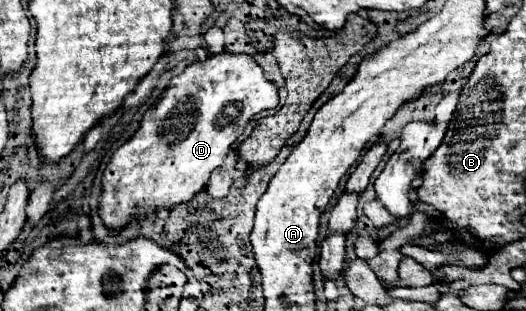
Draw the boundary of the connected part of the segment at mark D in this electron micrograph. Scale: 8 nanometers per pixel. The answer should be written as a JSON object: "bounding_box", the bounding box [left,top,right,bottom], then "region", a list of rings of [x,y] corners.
{"bounding_box":[98,53,278,235],"region":[[[220,53],[210,55],[202,63],[188,65],[184,73],[170,81],[170,87],[162,93],[156,103],[154,115],[144,115],[140,129],[112,155],[104,177],[98,213],[112,235],[120,233],[130,221],[144,219],[148,213],[158,209],[172,209],[180,203],[188,203],[196,193],[200,193],[214,169],[218,169],[228,155],[232,143],[244,133],[248,121],[266,109],[278,105],[278,89],[266,81],[262,67],[250,55]]]}

